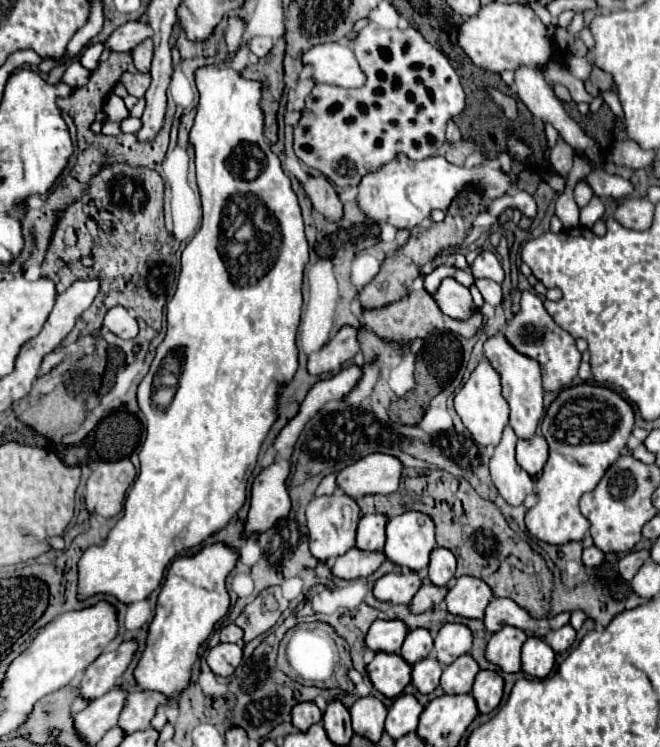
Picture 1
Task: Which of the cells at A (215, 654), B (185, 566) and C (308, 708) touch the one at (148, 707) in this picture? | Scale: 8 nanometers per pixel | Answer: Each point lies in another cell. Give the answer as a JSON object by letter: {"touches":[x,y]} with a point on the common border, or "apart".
{"A":"apart","B":{"touches":[155,690]},"C":"apart"}

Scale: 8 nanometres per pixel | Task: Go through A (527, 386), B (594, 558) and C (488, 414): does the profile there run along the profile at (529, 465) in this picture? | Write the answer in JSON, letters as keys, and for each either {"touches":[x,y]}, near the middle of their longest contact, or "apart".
{"A":{"touches":[529,437]},"B":"apart","C":"apart"}

